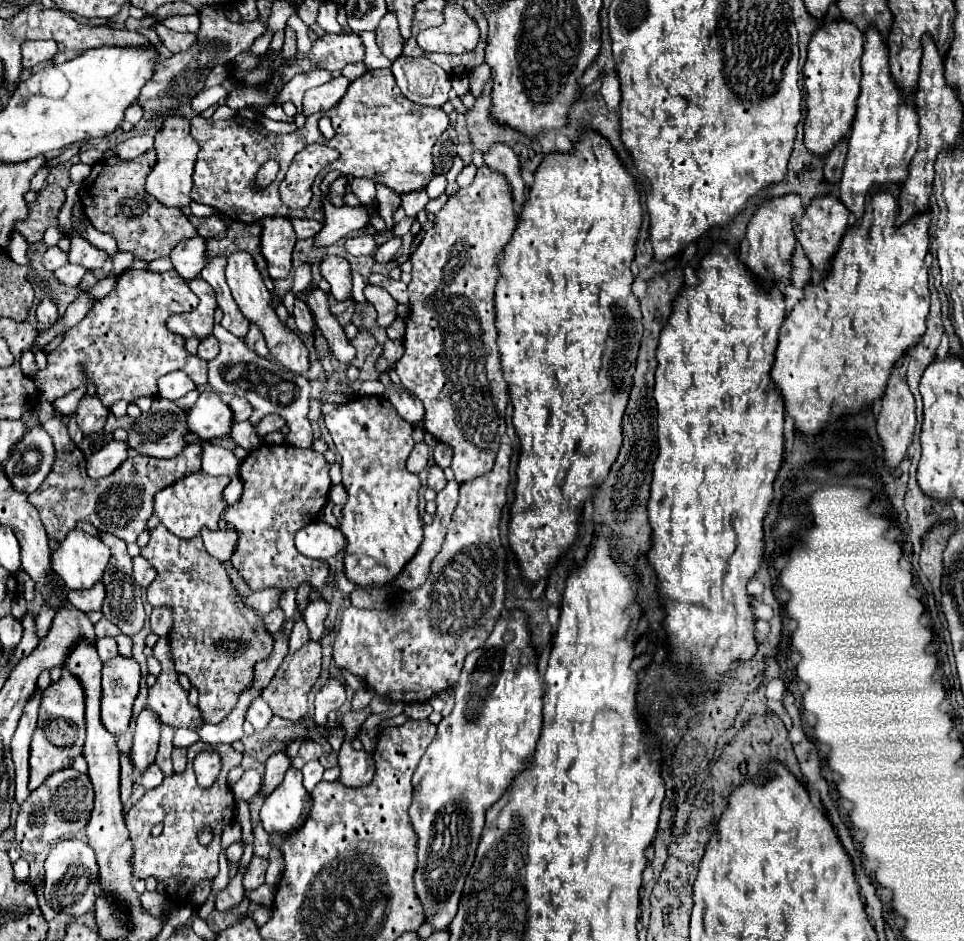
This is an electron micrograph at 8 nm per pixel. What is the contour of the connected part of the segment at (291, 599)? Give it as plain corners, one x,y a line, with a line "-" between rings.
293,590
283,593
279,601
279,605
285,613
285,619
293,619
295,623
303,620
303,616
300,615
296,610
296,594
297,591

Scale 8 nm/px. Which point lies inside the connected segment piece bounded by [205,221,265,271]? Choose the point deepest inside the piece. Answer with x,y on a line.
241,235

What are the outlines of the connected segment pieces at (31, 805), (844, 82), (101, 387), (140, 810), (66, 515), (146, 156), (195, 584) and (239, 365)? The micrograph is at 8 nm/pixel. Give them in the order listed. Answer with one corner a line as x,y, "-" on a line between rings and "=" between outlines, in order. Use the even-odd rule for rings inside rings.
73,767
55,771
19,807
15,823
17,845
25,853
41,853
51,845
55,845
57,841
65,839
65,835
79,833
87,825
87,817
91,817
91,805
93,805
93,789
85,773
79,773
=
831,19
823,23
807,45
807,61
803,67
807,89
807,119
805,119
805,147
815,155
827,155
835,143
849,135
855,115
855,101
859,97
863,33
849,21
=
171,269
167,273
125,271
113,291
99,299
89,313
71,329
67,329
63,343
47,355
49,365
37,371
33,381
41,397
49,403
67,395
83,383
79,363
85,365
87,381
95,383
97,397
105,407
117,399
133,403
139,395
155,395
157,377
171,371
187,373
197,387
207,385
207,363
185,351
185,339
167,329
167,319
177,313
191,311
199,299
187,283
=
203,741
191,745
189,751
189,763
183,773
175,773
173,777
165,777
165,781
147,791
127,813
125,823
133,841
133,873
139,879
155,877
165,883
165,891
173,903
185,903
191,889
201,879
213,879
219,873
219,853
221,853
221,833
223,829
233,821
235,817
235,797
227,785
227,773
241,763
241,753
235,751
231,745
215,745
211,747
217,751
223,759
223,771
221,777
215,781
211,789
201,789
195,785
195,773
193,773
193,759
195,753
201,749
207,749
-
203,825
213,827
213,843
203,849
197,843
197,831
-
155,827
161,829
161,833
155,837
=
59,413
55,419
45,421
43,429
51,435
57,455
55,455
55,463
47,479
27,499
39,511
47,537
55,543
61,543
65,535
77,527
79,521
89,521
103,533
111,533
123,539
125,543
135,543
135,539
143,533
145,523
153,513
153,495
169,487
177,479
199,471
201,455
203,455
203,447
199,441
185,445
183,453
179,453
179,457
173,457
173,459
155,459
155,457
145,457
145,455
133,457
131,455
121,463
121,467
115,473
95,481
87,475
85,455
71,441
67,427
59,421
=
147,151
137,159
103,159
93,165
91,175
83,181
79,197
87,219
95,229
109,233
117,239
119,251
131,253
139,261
155,261
169,257
171,249
185,239
197,237
195,227
181,213
181,209
159,205
155,197
145,191
145,179
155,165
155,151
=
157,525
151,531
149,545
141,549
141,555
147,557
151,565
155,565
157,569
155,581
147,587
147,601
153,607
161,607
161,605
173,607
175,623
169,633
169,641
171,641
171,655
175,661
175,671
185,673
189,681
199,689
199,709
205,721
221,723
235,707
239,693
251,683
253,667
259,661
269,657
273,649
273,637
263,629
261,617
257,617
253,611
243,607
241,597
235,595
227,579
223,563
205,551
201,537
181,539
181,537
175,537
171,531
167,531
163,525
=
219,323
213,329
213,335
219,341
219,357
209,361
209,385
221,395
237,395
251,403
253,415
249,421
259,423
261,417
269,413
279,413
287,427
289,427
289,441
295,447
309,447
313,441
313,431
307,419
309,413
309,395
311,395
311,381
303,375
291,373
289,369
277,365
275,361
259,359
253,351
245,347
245,341
223,329

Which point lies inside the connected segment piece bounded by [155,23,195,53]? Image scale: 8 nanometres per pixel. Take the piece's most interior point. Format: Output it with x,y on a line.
176,42

